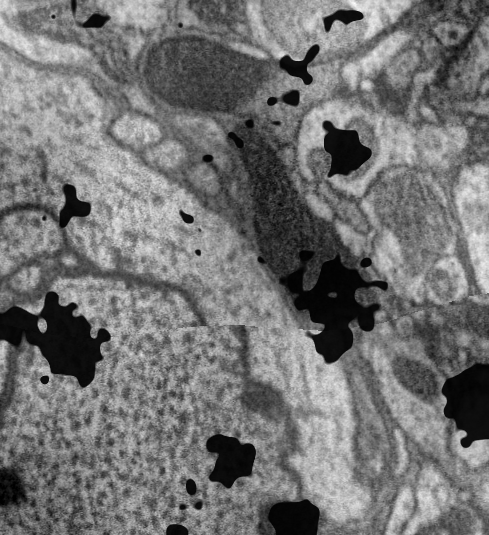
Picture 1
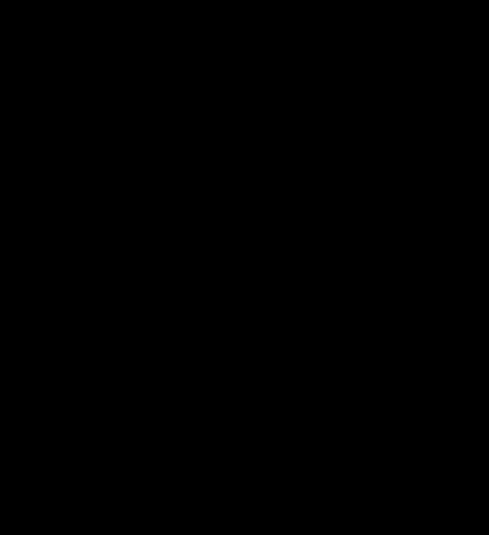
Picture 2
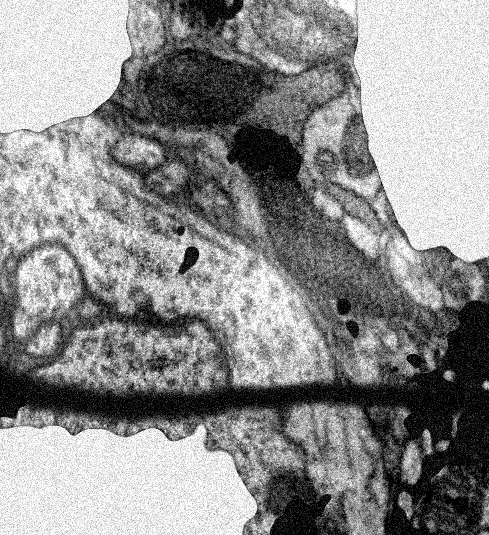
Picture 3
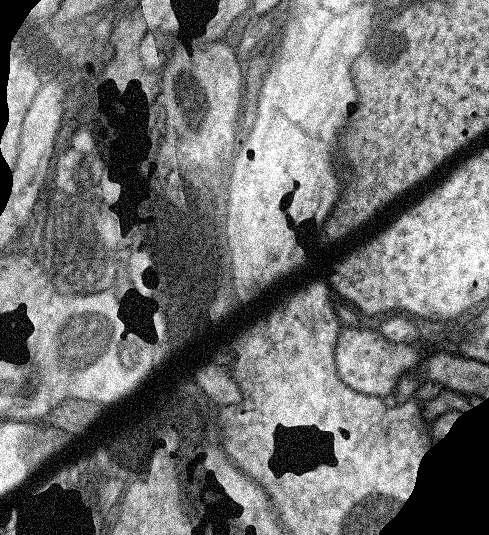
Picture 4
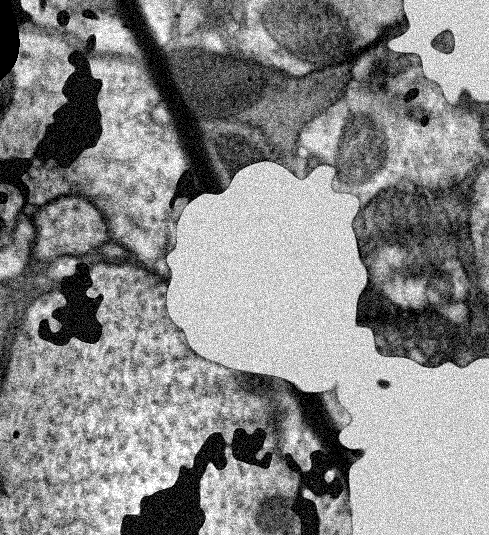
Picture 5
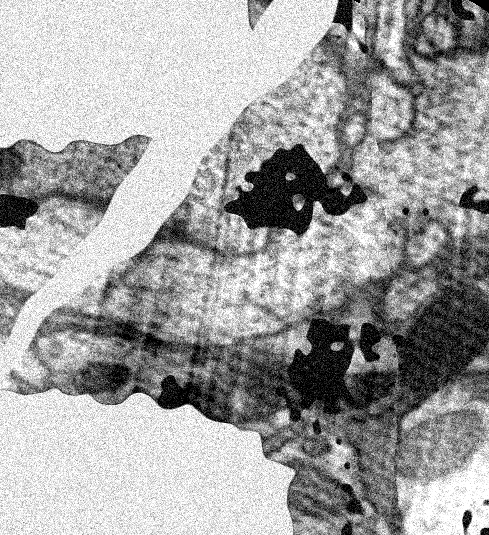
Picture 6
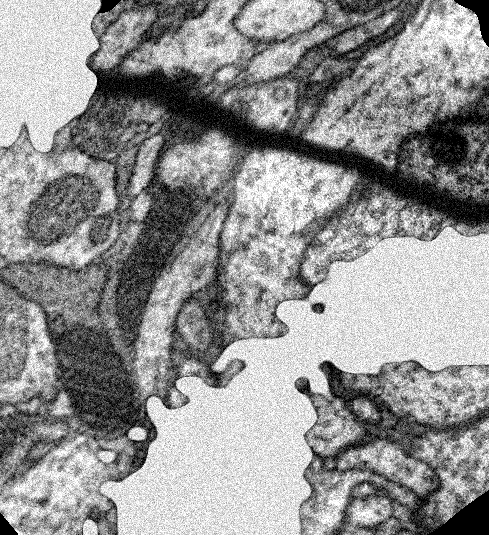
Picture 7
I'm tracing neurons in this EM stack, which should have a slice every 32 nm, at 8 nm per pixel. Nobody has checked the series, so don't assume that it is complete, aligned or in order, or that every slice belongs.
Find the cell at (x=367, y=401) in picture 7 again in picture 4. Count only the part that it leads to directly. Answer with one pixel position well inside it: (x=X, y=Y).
(x=398, y=328)

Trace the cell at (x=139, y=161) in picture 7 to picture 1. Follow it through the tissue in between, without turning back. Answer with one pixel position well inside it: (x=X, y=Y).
(x=355, y=242)

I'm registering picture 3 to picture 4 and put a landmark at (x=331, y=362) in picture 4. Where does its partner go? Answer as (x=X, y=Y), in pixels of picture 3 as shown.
(x=76, y=250)

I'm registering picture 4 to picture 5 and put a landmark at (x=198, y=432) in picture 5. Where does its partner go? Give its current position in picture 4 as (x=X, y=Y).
(x=415, y=160)

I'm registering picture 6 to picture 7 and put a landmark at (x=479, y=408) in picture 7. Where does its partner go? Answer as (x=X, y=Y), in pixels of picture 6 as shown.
(x=260, y=3)

